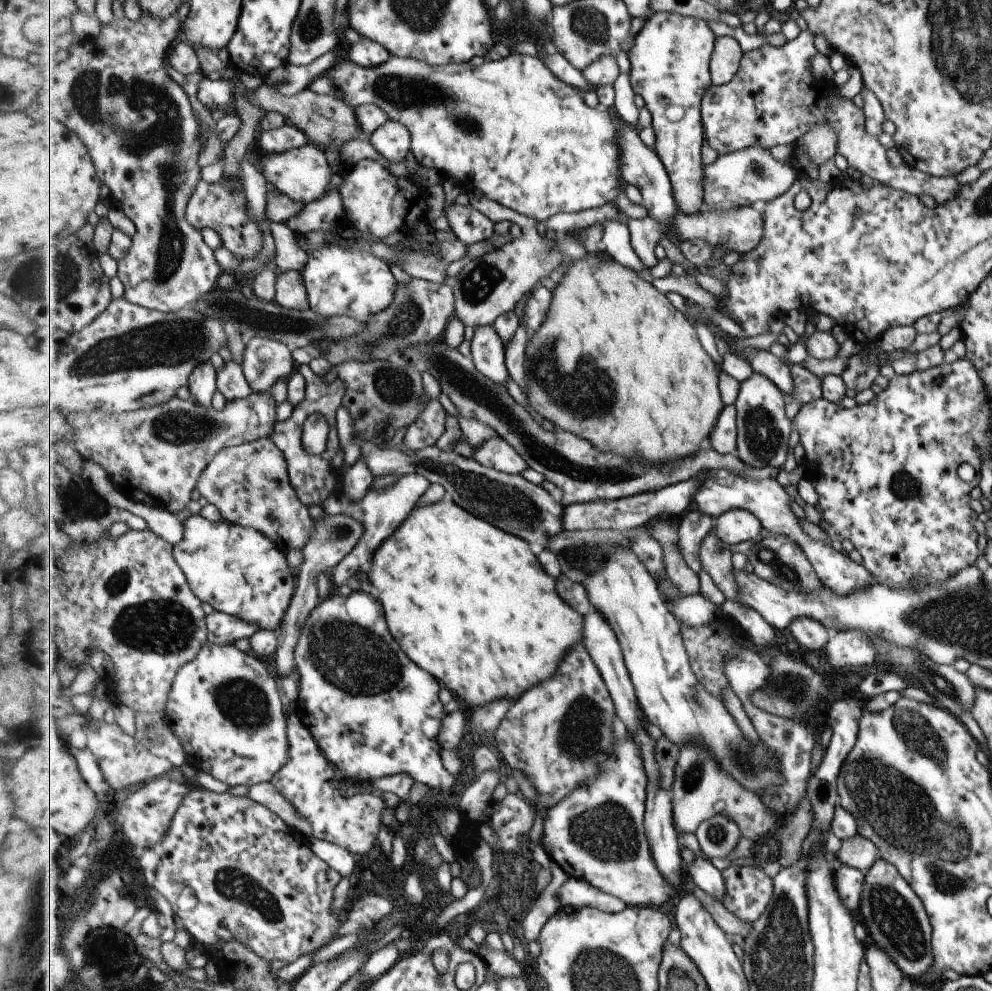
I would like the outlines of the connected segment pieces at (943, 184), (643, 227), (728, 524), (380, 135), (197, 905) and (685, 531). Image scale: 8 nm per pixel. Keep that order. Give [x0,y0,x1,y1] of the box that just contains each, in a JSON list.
[[702,30,961,206],[627,216,669,269],[715,509,763,546],[368,119,412,164],[152,789,355,963],[679,507,713,574]]

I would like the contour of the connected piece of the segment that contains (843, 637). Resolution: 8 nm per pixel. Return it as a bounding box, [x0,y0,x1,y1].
[825,629,875,670]

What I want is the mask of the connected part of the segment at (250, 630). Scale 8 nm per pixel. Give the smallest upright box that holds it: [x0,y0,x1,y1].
[206,610,261,645]

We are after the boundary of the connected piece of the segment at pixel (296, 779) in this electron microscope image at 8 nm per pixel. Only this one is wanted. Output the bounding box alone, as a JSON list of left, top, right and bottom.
[272,713,389,857]

